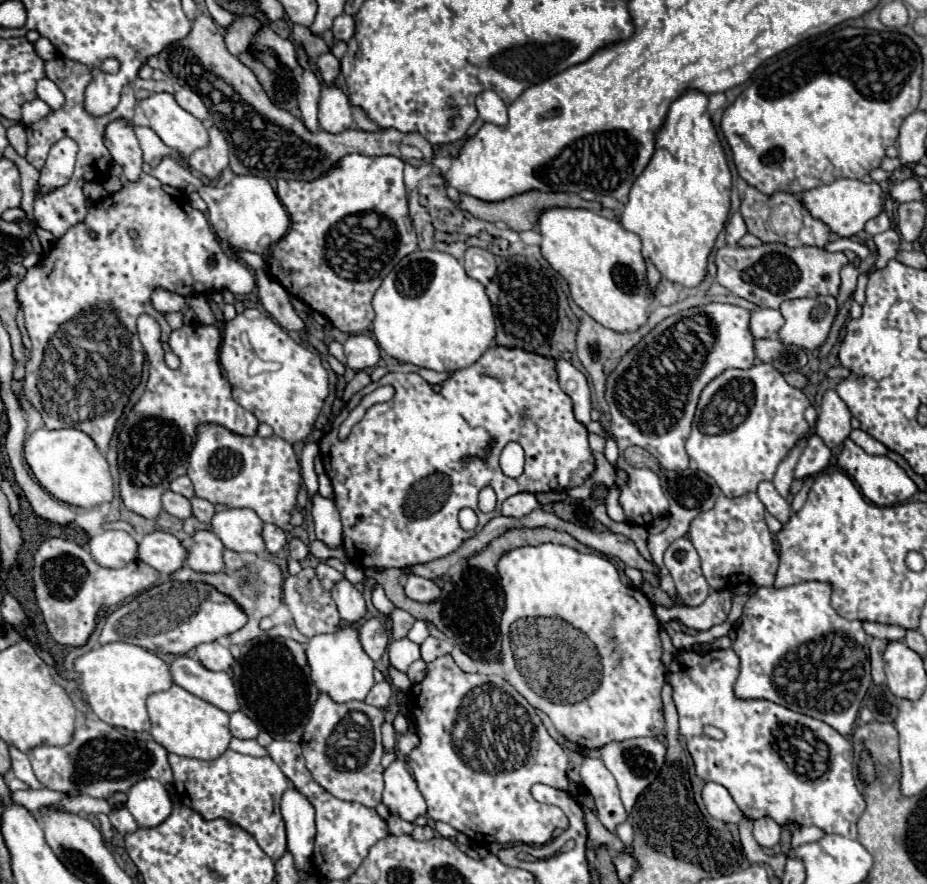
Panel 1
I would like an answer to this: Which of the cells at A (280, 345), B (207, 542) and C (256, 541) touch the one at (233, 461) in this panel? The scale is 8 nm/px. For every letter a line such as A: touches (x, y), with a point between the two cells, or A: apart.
A: touches (283, 438)
B: apart
C: touches (249, 509)

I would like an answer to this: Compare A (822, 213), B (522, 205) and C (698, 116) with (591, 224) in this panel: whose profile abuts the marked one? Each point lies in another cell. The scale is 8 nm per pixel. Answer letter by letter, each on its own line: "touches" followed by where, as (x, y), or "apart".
A: apart
B: touches (564, 206)
C: touches (637, 236)

